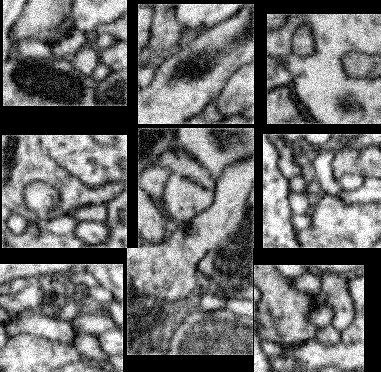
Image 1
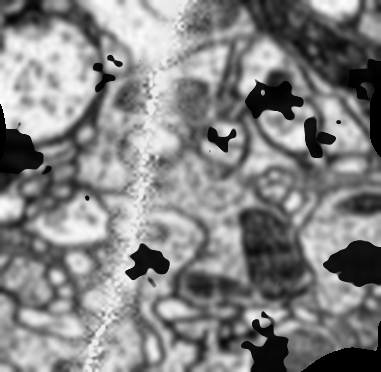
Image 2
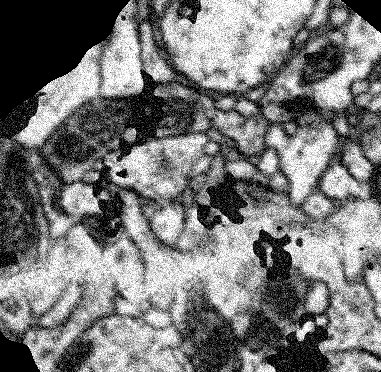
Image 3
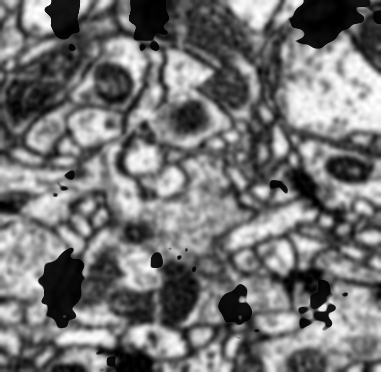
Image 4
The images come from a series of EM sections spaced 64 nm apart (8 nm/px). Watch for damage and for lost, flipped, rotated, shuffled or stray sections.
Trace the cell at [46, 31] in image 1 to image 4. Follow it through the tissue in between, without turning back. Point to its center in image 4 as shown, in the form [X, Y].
[42, 133]

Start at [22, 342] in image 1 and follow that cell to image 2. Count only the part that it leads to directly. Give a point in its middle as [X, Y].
[252, 260]

